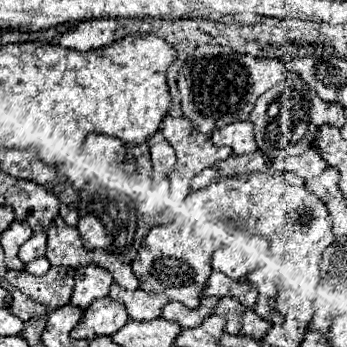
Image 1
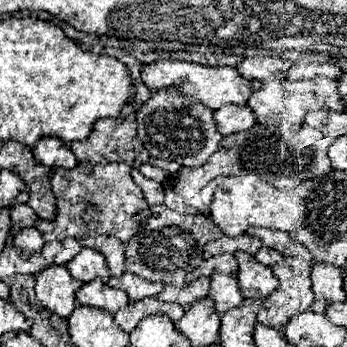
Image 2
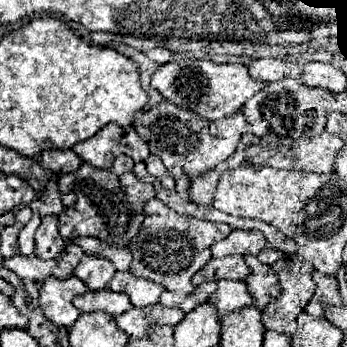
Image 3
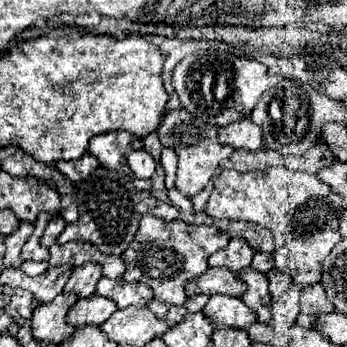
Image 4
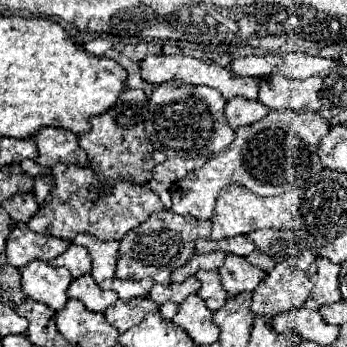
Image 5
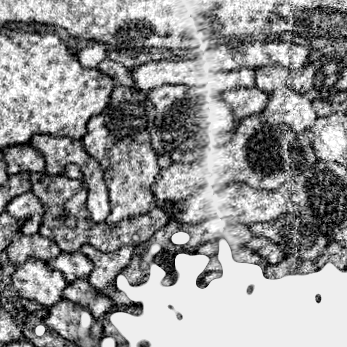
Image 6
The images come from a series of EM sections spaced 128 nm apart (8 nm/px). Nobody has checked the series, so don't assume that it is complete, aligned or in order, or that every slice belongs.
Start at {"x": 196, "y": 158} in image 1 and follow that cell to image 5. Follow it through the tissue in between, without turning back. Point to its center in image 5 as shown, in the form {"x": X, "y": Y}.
{"x": 186, "y": 122}

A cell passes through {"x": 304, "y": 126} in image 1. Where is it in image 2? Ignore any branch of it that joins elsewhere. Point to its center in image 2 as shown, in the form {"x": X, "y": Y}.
{"x": 279, "y": 103}

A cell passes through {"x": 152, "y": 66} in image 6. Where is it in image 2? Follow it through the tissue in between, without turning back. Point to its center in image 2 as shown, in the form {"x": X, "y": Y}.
{"x": 216, "y": 86}

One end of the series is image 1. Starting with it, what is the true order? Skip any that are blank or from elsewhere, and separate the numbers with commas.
1, 4, 3, 2, 5, 6

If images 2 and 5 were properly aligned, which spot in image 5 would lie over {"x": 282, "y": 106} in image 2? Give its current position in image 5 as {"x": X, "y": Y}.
{"x": 290, "y": 104}

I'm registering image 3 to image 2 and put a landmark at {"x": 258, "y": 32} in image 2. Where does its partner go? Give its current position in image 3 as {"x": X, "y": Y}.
{"x": 258, "y": 33}

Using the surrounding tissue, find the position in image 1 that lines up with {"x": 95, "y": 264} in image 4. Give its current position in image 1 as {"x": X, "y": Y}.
{"x": 100, "y": 267}

